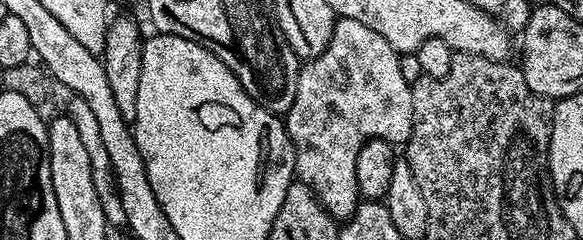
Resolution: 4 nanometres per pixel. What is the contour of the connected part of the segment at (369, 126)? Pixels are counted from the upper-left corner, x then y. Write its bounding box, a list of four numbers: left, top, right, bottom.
[286,18,414,221]

